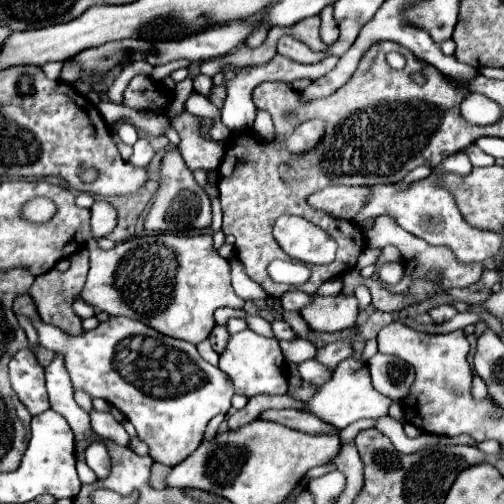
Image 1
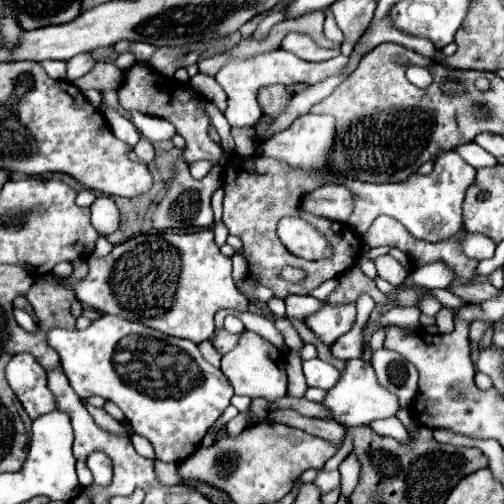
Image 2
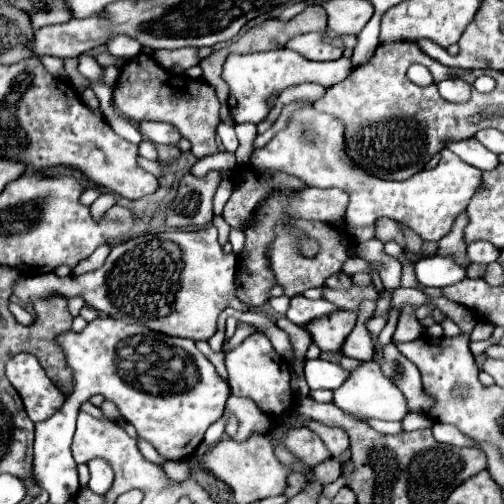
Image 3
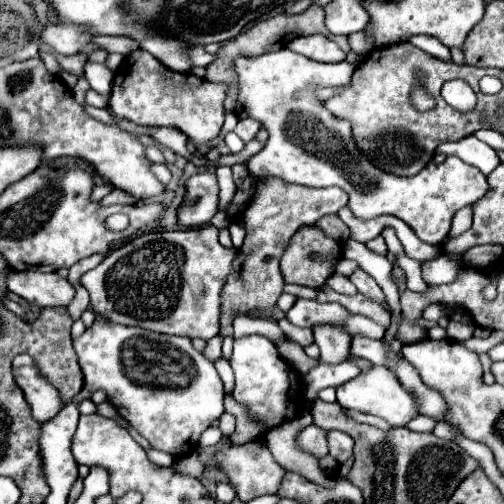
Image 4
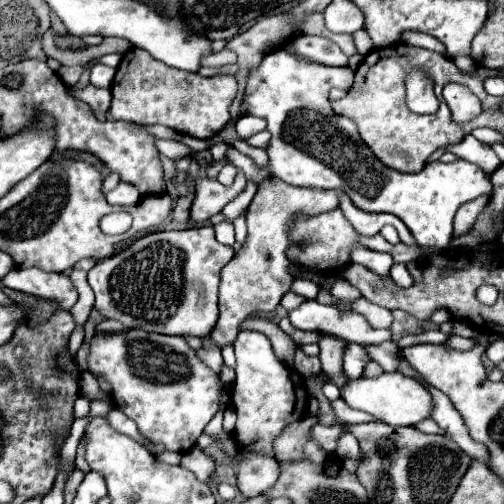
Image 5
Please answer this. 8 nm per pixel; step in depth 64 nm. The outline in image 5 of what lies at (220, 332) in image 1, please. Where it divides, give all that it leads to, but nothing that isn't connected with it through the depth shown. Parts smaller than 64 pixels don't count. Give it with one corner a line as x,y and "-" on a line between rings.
248,318
242,322
242,330
258,330
262,334
266,334
274,346
274,352
278,356
278,360
285,365
294,365
294,353
296,352
296,342
284,334
280,330
278,324
264,320
264,318

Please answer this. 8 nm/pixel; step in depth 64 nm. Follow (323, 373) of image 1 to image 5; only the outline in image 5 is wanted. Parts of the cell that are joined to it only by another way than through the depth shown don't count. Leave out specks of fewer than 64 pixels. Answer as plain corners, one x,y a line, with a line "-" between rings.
356,342
347,344
344,350
344,372
348,378
358,378
368,362
370,362
370,356
364,350
364,346
360,346

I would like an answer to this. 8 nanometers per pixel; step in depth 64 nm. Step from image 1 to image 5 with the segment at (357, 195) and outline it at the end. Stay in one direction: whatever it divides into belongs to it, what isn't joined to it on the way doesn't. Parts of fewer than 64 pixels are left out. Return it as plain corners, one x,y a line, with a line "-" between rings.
268,178
258,186
258,194
254,196
248,212
248,238
242,244
240,252
222,268
220,280
220,316
216,326
208,336
202,338
202,348
224,348
226,344
234,344
240,324
258,312
272,312
280,304
282,296
290,290
294,280
292,272
288,272
288,258
284,250
286,244
286,224
294,220
296,214
316,216
320,212
332,210
338,206
338,194
334,190
312,190
284,184
282,180
272,182

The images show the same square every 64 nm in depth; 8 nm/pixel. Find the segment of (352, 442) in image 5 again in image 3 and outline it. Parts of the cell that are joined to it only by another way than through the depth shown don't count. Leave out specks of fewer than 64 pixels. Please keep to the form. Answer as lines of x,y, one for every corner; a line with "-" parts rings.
306,422
306,428
314,430
322,440
324,444
330,448
332,452
332,458
338,458
342,452
346,452
350,448
350,440
348,440
348,434
340,428
334,428
334,426
324,426
324,424
318,424
318,422

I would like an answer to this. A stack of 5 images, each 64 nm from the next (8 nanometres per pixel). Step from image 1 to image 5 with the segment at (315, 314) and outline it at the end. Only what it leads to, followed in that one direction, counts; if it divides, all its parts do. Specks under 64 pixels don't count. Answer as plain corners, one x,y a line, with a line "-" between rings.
322,334
320,338
320,360
322,360
322,372
332,378
332,382
342,388
348,382
348,376
344,376
342,370
342,352
344,352
346,340
340,340
332,334

